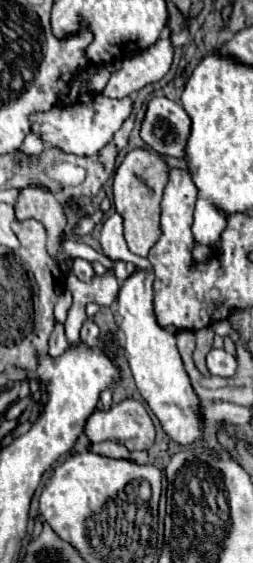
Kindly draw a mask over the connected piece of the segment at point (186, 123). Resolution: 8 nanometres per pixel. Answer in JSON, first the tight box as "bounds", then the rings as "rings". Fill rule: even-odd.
{"bounds":[140,96,192,158],"rings":[[[154,96],[148,102],[140,138],[150,150],[162,156],[184,158],[184,146],[190,134],[190,124],[192,122],[186,110],[178,102],[172,102],[164,96]]]}

